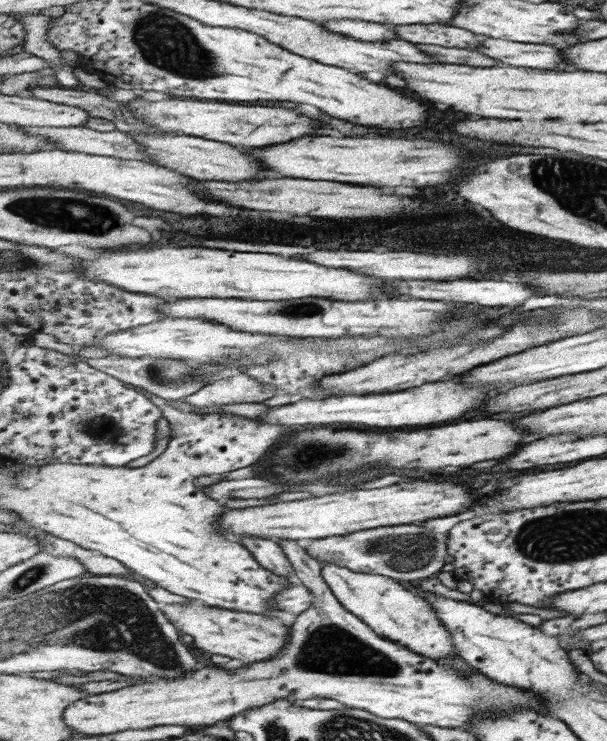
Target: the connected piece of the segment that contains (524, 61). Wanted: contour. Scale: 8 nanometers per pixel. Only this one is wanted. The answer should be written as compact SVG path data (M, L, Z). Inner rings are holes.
M487 38L479 52L497 58L501 62L509 62L511 66L523 66L523 68L541 68L541 70L555 70L563 64L561 50L545 44L523 44L523 42L511 42L511 40L495 40Z

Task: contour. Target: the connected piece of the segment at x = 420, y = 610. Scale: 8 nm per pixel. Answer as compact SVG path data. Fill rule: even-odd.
M324 564L322 569L323 578L339 603L362 618L377 634L431 659L461 658L455 640L439 614L431 603L409 592L408 585L385 575L355 572L338 564Z

